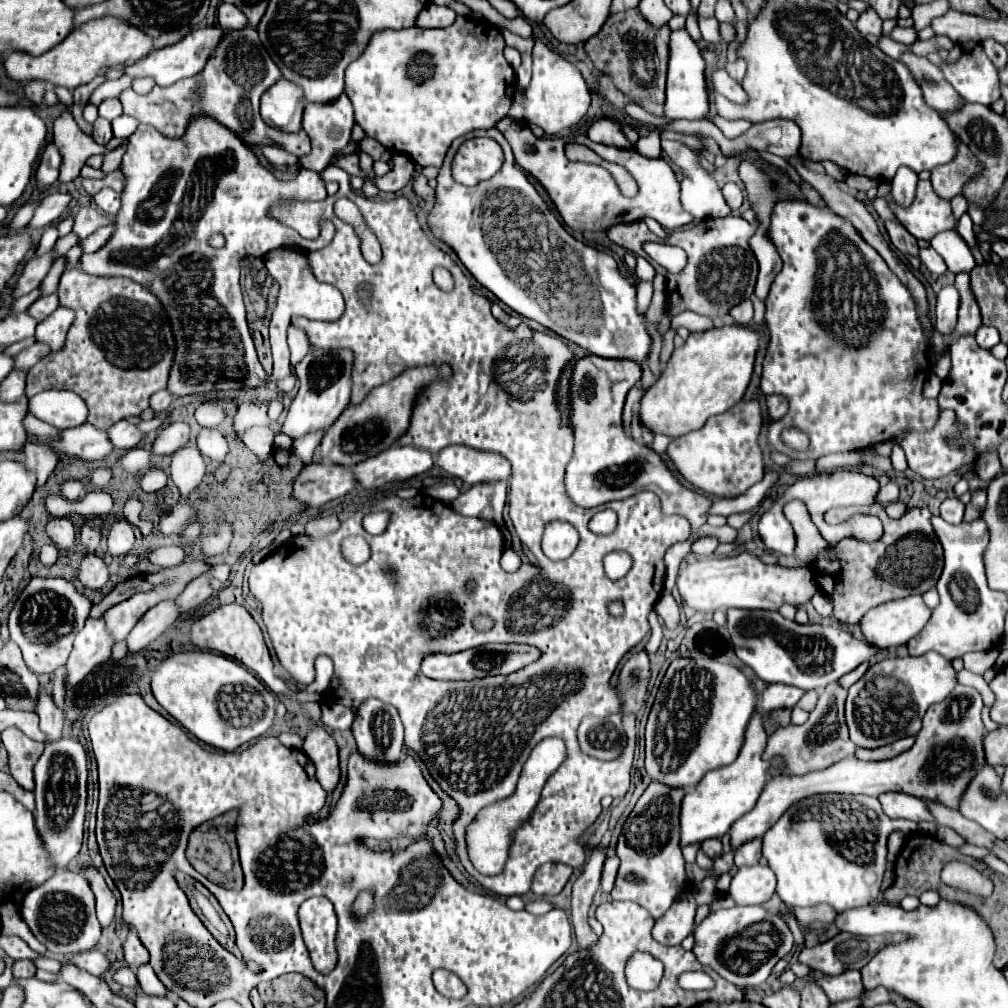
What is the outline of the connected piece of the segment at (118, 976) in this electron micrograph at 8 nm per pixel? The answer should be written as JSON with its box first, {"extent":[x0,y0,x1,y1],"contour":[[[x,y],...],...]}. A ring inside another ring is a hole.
{"extent":[113,965,137,987],"contour":[[[123,965],[123,967],[113,971],[113,981],[123,985],[123,987],[135,987],[137,985],[137,977],[135,977],[135,973],[127,965]]]}

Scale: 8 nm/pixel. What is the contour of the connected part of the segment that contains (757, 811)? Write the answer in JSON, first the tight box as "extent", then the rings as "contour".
{"extent":[731,685,987,847],"contour":[[[955,685],[955,689],[941,703],[935,703],[927,709],[923,717],[923,729],[919,731],[915,745],[887,761],[859,761],[855,757],[841,759],[839,763],[811,771],[805,775],[781,775],[767,781],[757,805],[753,811],[745,813],[731,827],[731,847],[739,847],[743,841],[765,835],[779,817],[795,803],[823,793],[847,793],[847,795],[871,795],[879,797],[881,793],[907,793],[919,799],[943,803],[949,809],[959,811],[961,797],[969,787],[969,781],[977,775],[977,769],[987,765],[985,761],[985,727],[981,721],[983,699],[981,693],[973,687]]]}

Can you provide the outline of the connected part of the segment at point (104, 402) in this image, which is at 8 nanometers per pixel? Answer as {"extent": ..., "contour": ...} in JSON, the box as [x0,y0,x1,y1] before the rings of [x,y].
{"extent":[25,267,177,429],"contour":[[[71,267],[61,275],[59,301],[63,307],[75,309],[77,317],[67,333],[67,341],[63,349],[57,353],[49,353],[43,357],[27,375],[25,395],[33,397],[47,389],[69,389],[85,399],[89,405],[89,423],[101,429],[109,429],[109,425],[119,419],[139,417],[147,407],[153,393],[167,389],[169,369],[173,365],[173,349],[177,349],[173,341],[173,329],[169,319],[165,317],[165,309],[157,297],[153,297],[151,289],[125,279],[125,277],[93,277],[81,273],[79,267]]]}

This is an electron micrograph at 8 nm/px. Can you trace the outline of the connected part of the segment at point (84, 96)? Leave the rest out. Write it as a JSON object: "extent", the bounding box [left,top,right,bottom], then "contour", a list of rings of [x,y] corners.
{"extent":[71,77,105,133],"contour":[[[95,77],[91,83],[87,83],[87,85],[83,85],[83,87],[77,87],[77,89],[73,91],[73,107],[71,107],[71,113],[73,113],[75,121],[77,121],[77,125],[79,125],[83,131],[87,131],[87,133],[91,133],[91,125],[83,119],[83,109],[85,109],[85,105],[87,105],[93,89],[99,87],[103,81],[105,81],[103,77]]]}

